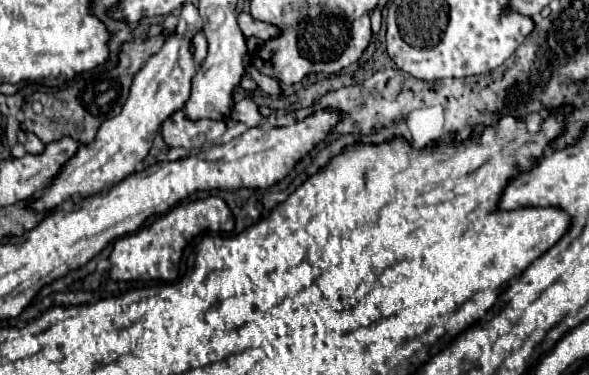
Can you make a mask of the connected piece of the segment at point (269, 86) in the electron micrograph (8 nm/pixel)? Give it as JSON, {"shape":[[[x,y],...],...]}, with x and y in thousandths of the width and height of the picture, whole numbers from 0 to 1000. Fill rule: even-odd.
{"shape":[[[416,149],[416,192],[440,224],[440,235],[443,235],[450,251],[457,251],[457,256],[463,256],[463,261],[470,261],[474,251],[480,251],[474,219],[467,213],[467,208],[457,208],[457,203],[450,203],[450,197],[436,197],[436,187],[430,187],[430,176],[423,171],[423,149]]]}

